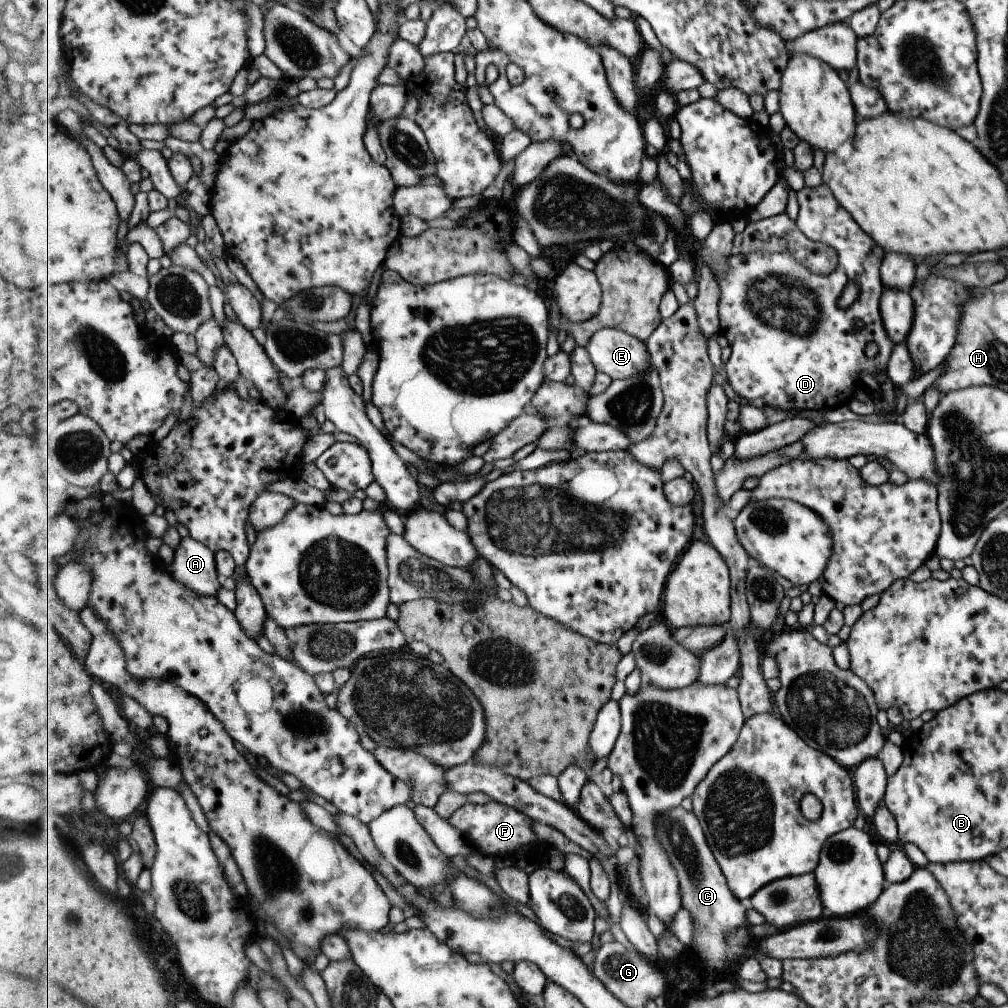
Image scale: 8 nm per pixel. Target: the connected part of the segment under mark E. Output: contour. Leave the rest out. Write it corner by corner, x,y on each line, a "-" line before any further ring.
600,329
585,348
598,373
608,375
613,381
629,379
646,371
651,364
651,356
645,342
620,329

